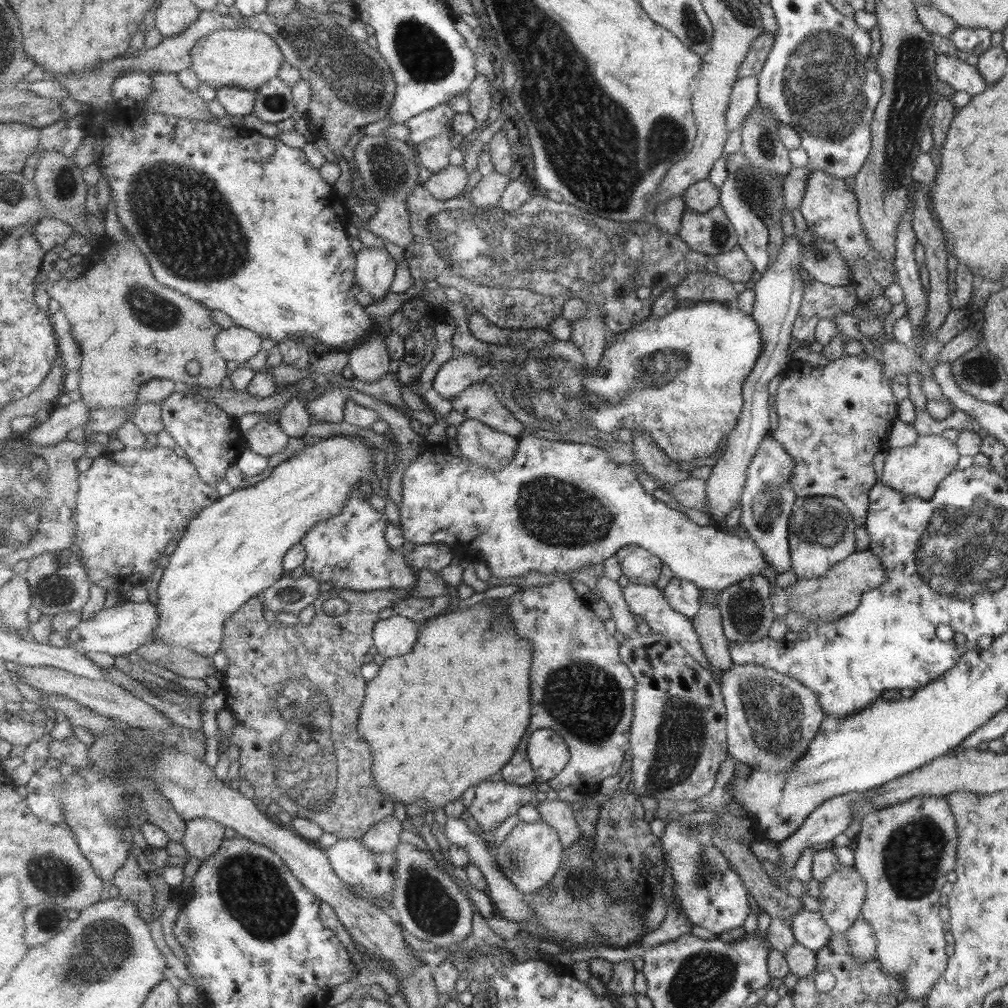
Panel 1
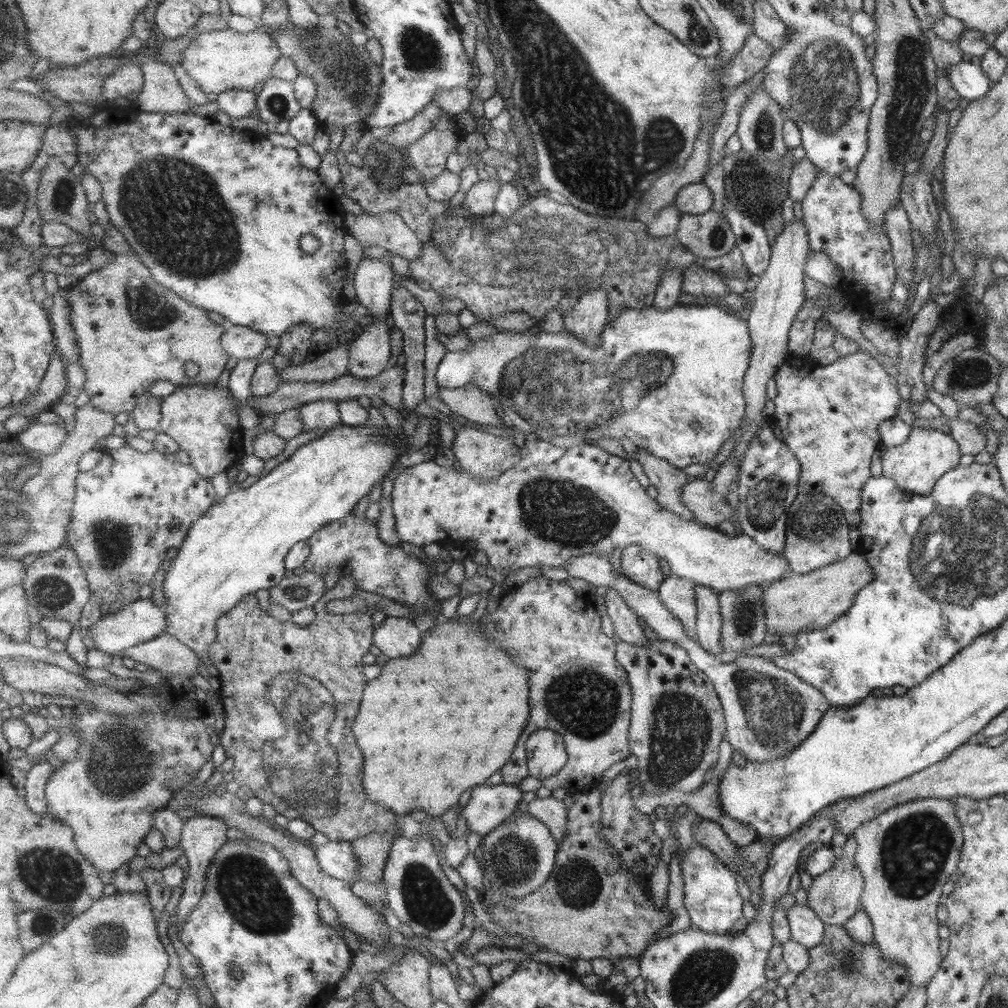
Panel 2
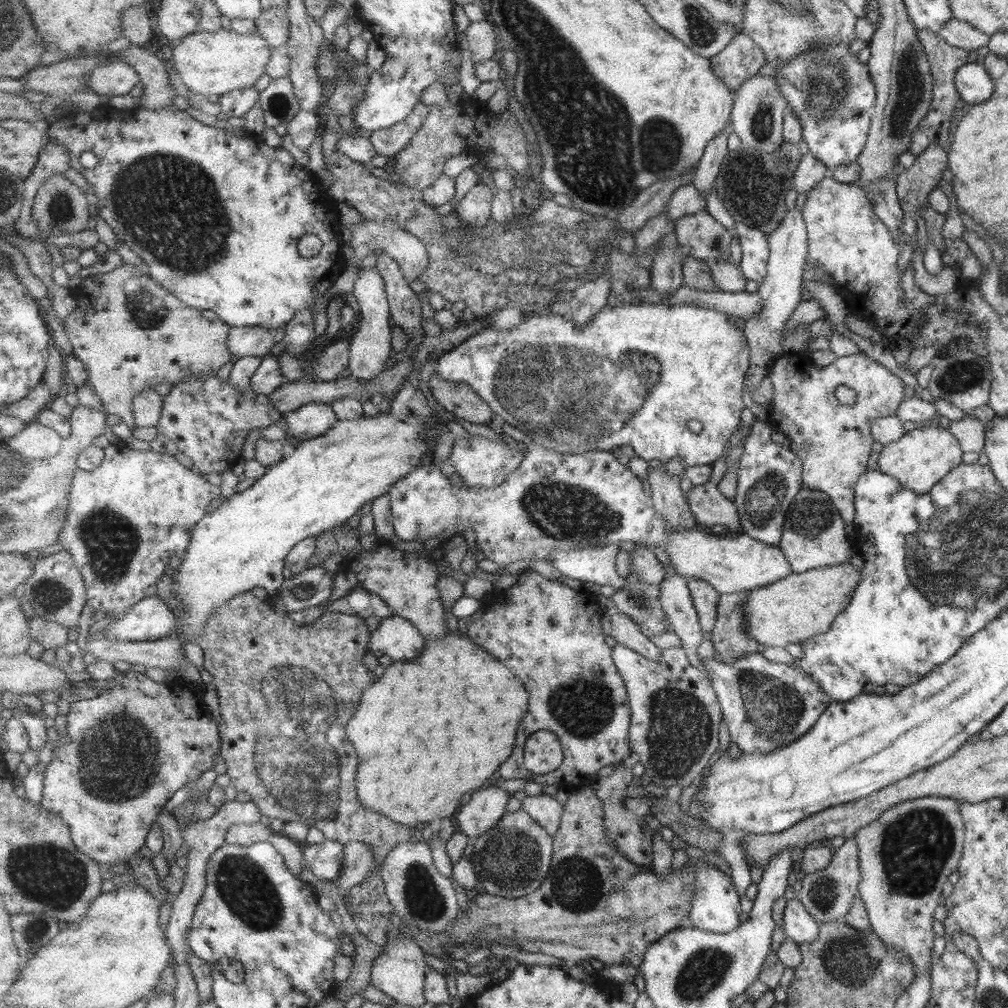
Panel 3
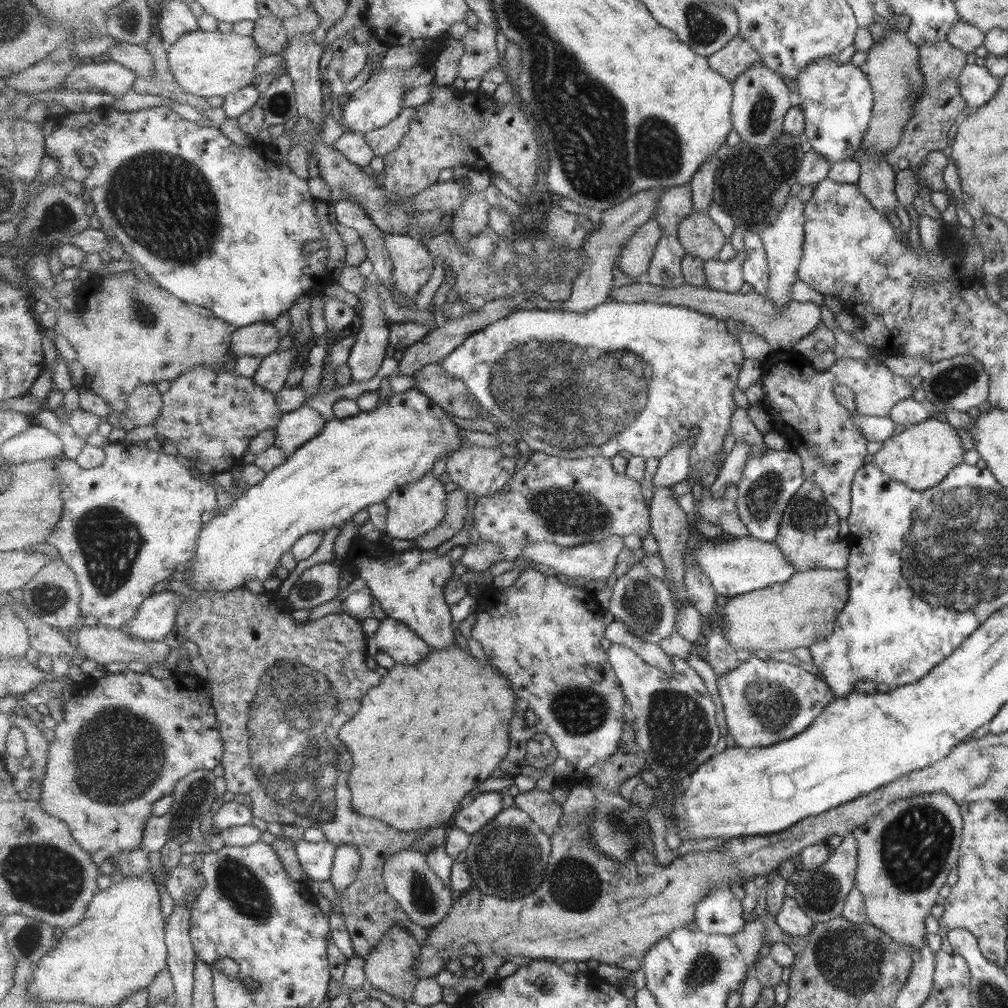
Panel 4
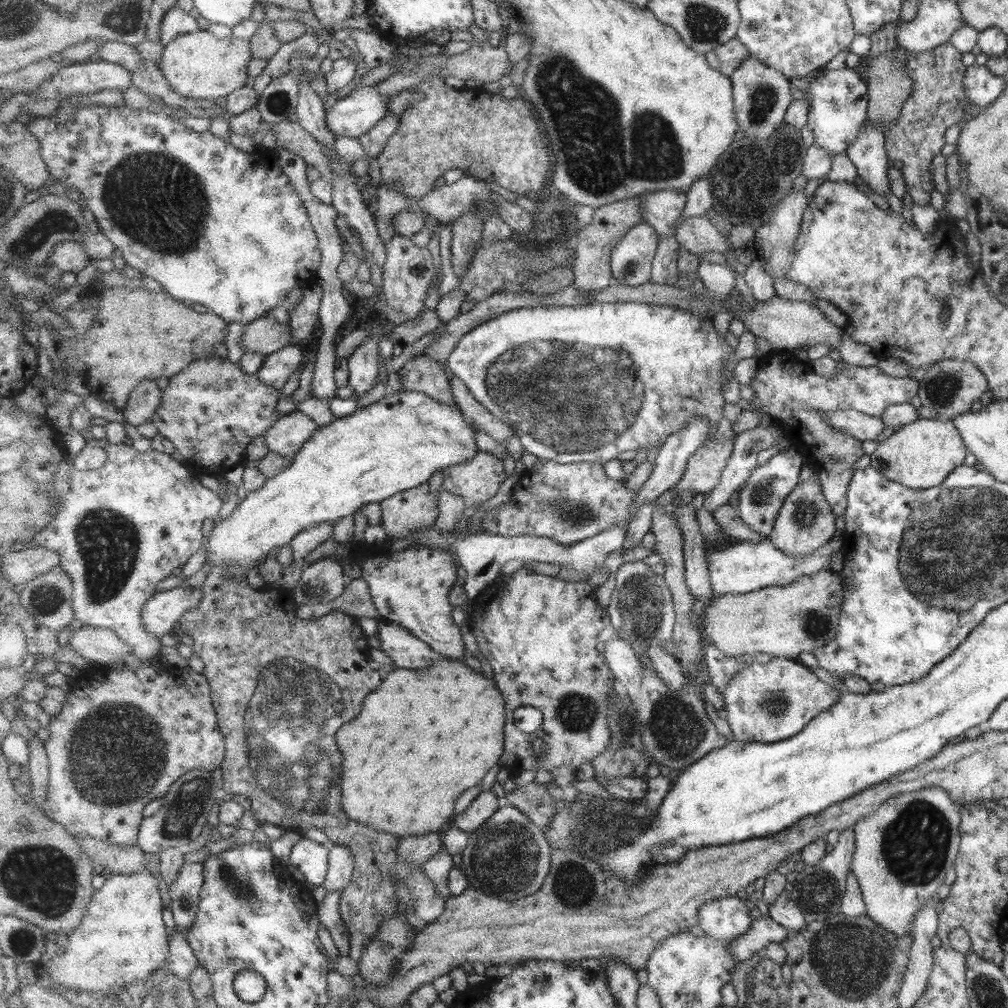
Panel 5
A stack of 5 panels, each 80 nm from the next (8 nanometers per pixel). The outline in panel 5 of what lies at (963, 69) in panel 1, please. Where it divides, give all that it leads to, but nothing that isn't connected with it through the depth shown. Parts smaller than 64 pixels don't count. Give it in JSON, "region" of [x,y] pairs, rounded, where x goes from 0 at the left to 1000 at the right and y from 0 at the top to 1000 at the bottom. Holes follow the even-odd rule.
{"region":[[[966,63],[957,68],[954,86],[958,98],[964,104],[975,107],[993,93],[996,79],[992,75],[983,73],[975,64]]]}

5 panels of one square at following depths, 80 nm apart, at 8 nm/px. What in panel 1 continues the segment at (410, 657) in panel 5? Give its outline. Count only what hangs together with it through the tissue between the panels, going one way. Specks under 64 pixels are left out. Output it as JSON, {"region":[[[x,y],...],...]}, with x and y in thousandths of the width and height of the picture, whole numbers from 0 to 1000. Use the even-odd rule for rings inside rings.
{"region":[[[388,610],[373,617],[371,641],[381,652],[392,653],[406,649],[414,640],[417,626],[414,617],[402,611]]]}

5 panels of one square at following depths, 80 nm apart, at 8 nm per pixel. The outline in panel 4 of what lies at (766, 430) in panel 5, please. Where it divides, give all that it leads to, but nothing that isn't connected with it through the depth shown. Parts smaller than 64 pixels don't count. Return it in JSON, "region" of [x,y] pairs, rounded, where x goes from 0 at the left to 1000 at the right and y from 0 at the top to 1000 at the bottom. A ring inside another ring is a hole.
{"region":[[[729,439],[722,452],[718,455],[716,465],[712,475],[704,482],[704,487],[708,494],[715,494],[722,488],[724,480],[727,483],[733,478],[736,466],[744,449],[744,441],[739,439]]]}

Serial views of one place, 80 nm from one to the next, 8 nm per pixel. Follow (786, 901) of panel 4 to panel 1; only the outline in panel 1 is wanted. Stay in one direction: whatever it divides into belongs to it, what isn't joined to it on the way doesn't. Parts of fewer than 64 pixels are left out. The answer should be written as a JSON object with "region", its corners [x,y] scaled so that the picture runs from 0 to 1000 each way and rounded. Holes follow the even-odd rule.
{"region":[[[792,903],[784,911],[788,935],[809,944],[821,936],[824,923],[810,904]]]}

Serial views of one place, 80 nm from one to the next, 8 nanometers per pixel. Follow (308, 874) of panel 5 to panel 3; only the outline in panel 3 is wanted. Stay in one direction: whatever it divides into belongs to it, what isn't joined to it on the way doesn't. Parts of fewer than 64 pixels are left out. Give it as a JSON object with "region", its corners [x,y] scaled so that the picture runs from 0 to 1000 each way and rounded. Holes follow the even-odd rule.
{"region":[[[322,832],[316,837],[305,838],[300,845],[300,854],[304,855],[311,867],[320,872],[336,873],[342,863],[341,836]]]}

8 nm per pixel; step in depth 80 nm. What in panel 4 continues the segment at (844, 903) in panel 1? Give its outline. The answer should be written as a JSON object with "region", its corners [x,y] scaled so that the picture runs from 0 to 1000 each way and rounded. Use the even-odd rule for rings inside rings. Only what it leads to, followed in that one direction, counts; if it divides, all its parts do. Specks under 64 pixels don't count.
{"region":[[[845,826],[834,830],[833,837],[821,847],[821,850],[811,862],[791,864],[792,871],[786,889],[791,899],[808,915],[818,915],[834,910],[834,902],[838,888],[848,875],[849,835]]]}

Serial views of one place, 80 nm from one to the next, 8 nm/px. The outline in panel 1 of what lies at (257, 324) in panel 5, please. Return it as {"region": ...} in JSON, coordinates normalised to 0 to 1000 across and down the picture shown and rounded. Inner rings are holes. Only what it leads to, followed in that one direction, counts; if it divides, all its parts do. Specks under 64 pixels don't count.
{"region":[[[230,323],[215,332],[214,344],[224,357],[243,360],[259,349],[261,335],[245,325]]]}

